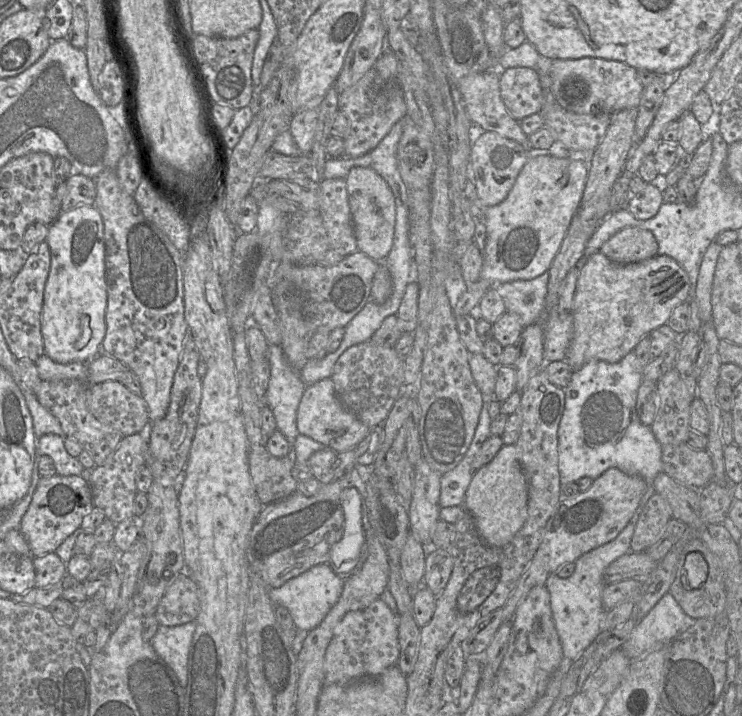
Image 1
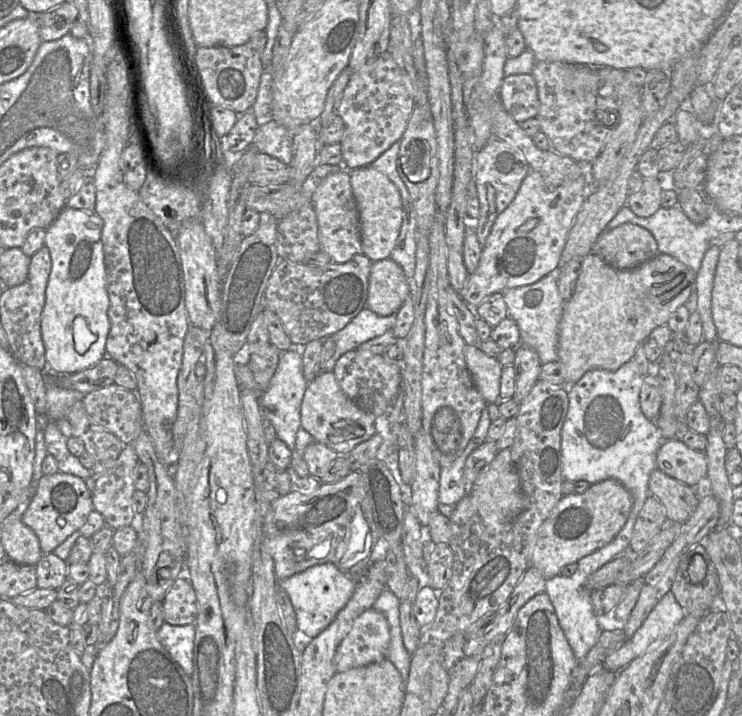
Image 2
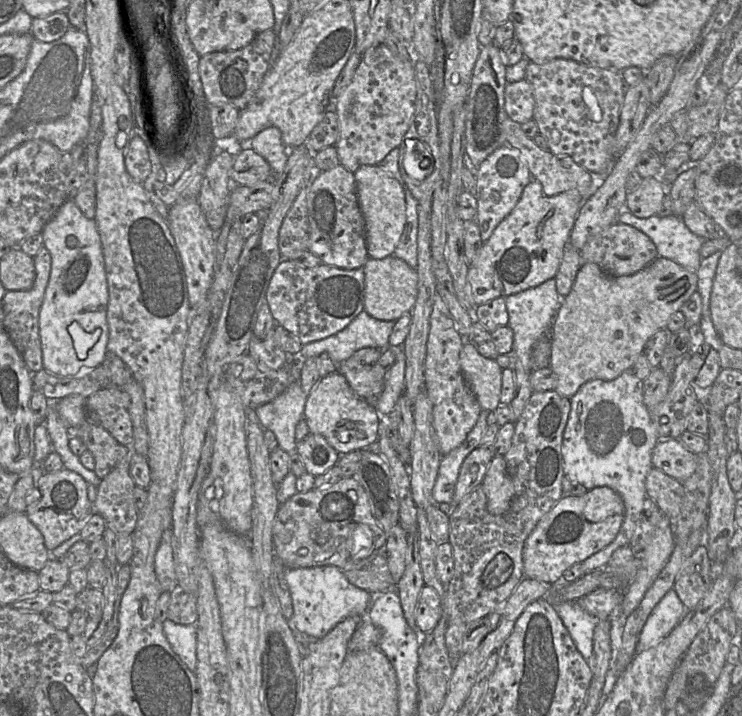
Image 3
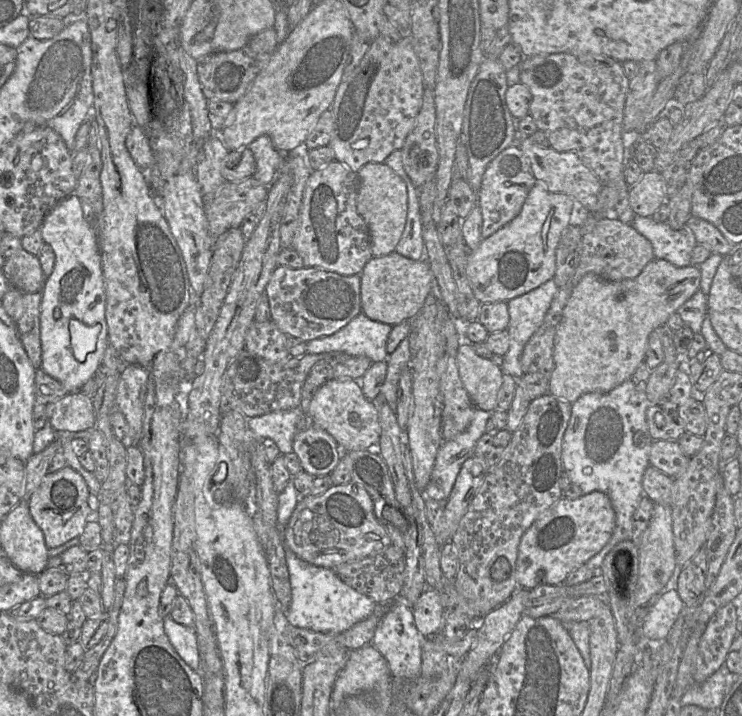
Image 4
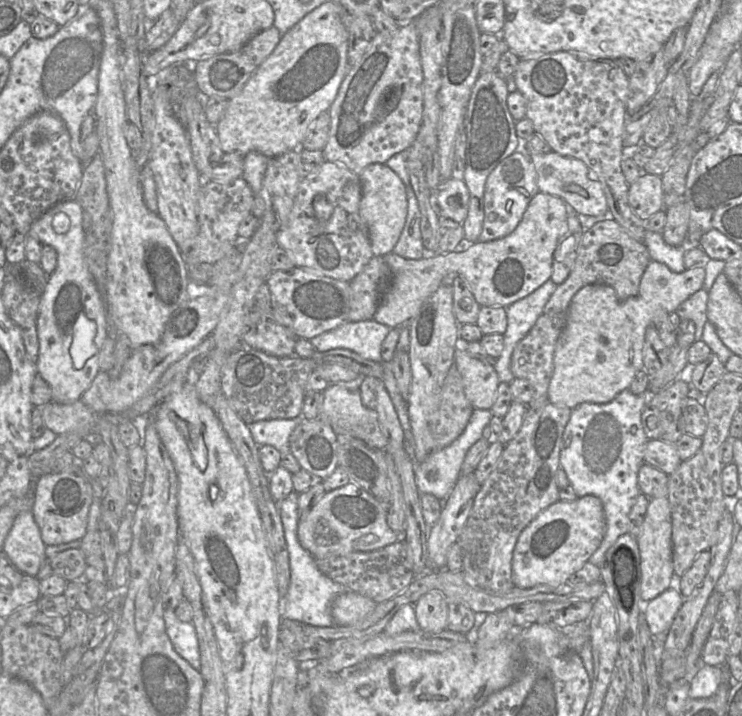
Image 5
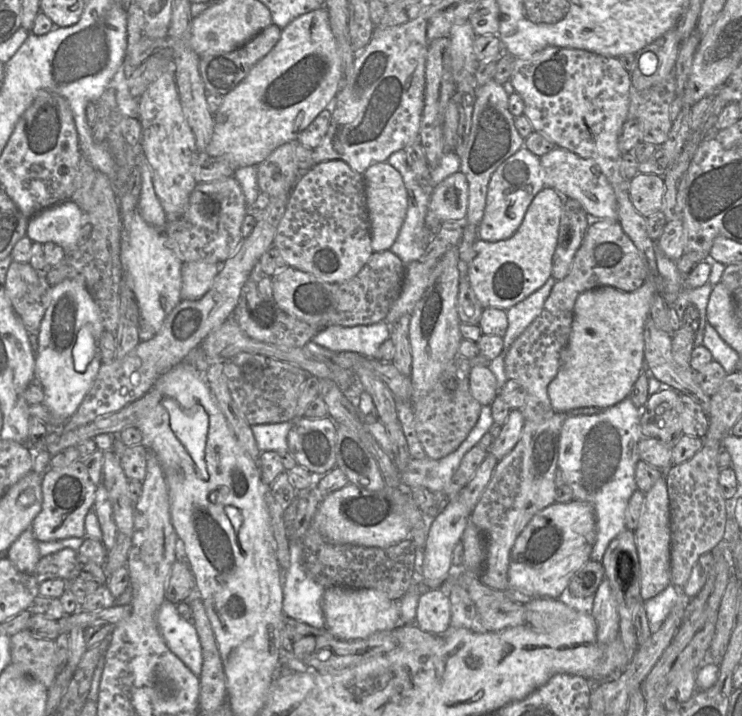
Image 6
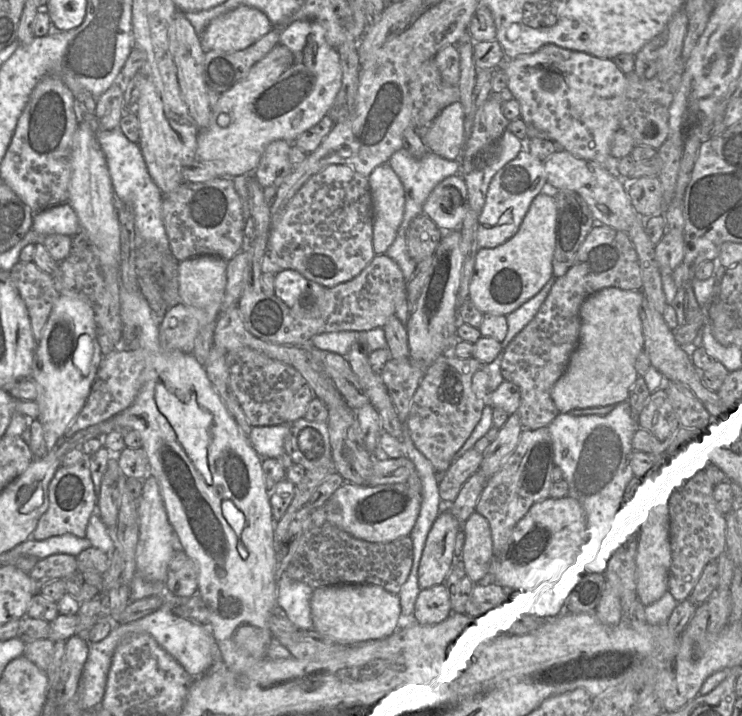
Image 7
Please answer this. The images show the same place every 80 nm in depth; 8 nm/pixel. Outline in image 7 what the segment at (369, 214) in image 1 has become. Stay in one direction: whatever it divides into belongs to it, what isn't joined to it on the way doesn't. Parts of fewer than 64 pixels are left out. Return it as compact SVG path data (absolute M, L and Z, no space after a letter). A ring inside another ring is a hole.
M388 163L377 166L368 176L373 203L372 245L375 255L385 254L394 242L401 224L405 207L405 191L403 185Z

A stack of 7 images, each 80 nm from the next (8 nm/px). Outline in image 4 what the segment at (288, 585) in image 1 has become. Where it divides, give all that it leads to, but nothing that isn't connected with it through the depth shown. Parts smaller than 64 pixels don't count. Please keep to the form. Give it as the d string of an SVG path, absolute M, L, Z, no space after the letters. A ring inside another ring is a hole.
M285 547L285 557L291 587L291 602L286 611L290 625L322 633L339 633L366 619L379 607L368 596L345 584L332 569L305 562L288 547Z

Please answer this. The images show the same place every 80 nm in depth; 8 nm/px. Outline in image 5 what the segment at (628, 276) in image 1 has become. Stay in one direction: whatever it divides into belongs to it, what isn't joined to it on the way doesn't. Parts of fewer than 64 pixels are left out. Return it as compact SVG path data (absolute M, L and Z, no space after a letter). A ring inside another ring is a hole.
M651 260L646 267L636 296L619 300L613 287L605 284L589 284L572 298L566 324L556 343L554 372L548 387L549 401L557 406L576 408L582 403L605 404L621 391L628 389L638 371L644 369L643 348L647 328L657 310L674 312L695 292L703 288L705 268L693 267L680 273L671 271L665 264Z

